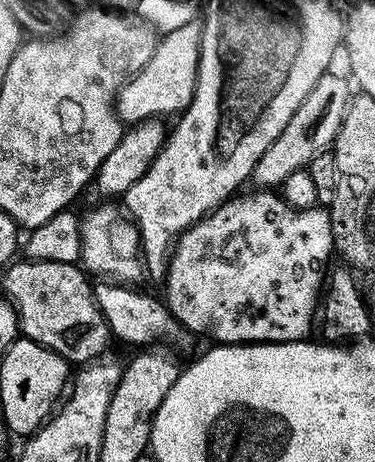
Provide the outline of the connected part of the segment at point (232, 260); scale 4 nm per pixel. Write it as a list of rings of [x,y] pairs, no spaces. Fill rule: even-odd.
[[[272,189],[253,192],[253,195],[233,195],[181,233],[168,256],[162,298],[185,331],[196,337],[209,335],[220,345],[307,340],[311,336],[308,334],[312,331],[312,322],[318,319],[328,262],[334,259],[331,214],[316,205],[295,211]]]

